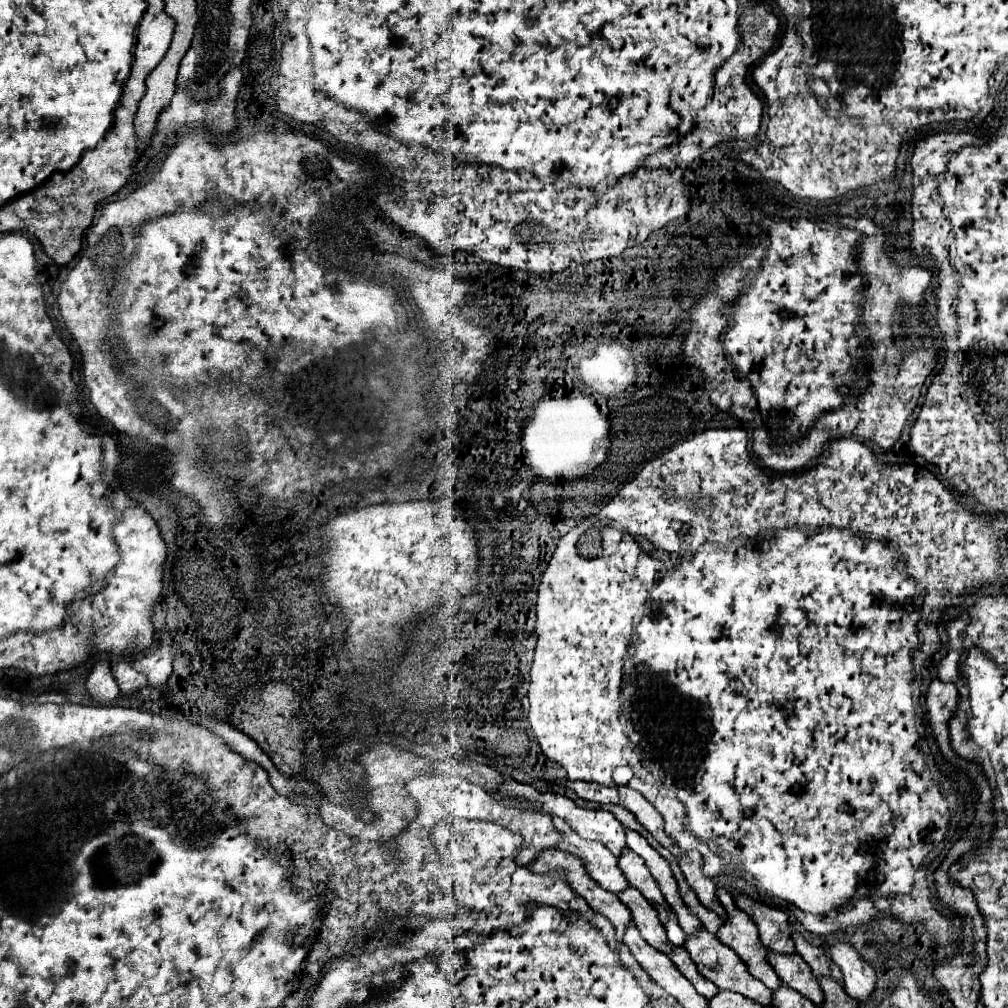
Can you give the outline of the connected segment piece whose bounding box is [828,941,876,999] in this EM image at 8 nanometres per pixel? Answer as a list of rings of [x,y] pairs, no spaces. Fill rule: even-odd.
[[[834,941],[828,951],[842,969],[846,993],[854,999],[868,997],[876,987],[876,973],[870,963],[864,961],[848,941]]]

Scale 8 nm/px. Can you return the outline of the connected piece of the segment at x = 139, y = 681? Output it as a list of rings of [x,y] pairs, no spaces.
[[[116,661],[112,663],[112,675],[118,681],[118,687],[122,693],[138,691],[146,685],[146,675],[138,673],[130,661]]]

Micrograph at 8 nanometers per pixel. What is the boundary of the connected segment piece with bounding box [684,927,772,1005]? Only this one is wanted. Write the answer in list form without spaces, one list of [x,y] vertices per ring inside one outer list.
[[[698,927],[692,935],[686,937],[684,949],[690,953],[690,959],[698,965],[698,971],[700,971],[706,979],[710,979],[718,989],[728,989],[728,991],[740,993],[740,995],[744,995],[744,997],[750,997],[750,999],[754,999],[754,1001],[758,1001],[758,1003],[762,1003],[762,1005],[770,1005],[770,999],[772,999],[770,995],[772,995],[772,991],[770,991],[764,983],[760,983],[756,977],[752,977],[752,975],[748,973],[748,969],[746,969],[746,963],[744,963],[730,947],[722,945],[722,943],[716,939],[716,935],[708,933],[704,927]]]

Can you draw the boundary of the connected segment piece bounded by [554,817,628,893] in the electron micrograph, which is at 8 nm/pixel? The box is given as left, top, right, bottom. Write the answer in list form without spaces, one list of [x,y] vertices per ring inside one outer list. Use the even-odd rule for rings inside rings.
[[[554,817],[554,827],[556,827],[556,831],[560,831],[560,835],[564,835],[564,839],[560,839],[560,843],[556,843],[556,847],[554,847],[556,851],[560,849],[564,853],[580,855],[590,877],[594,881],[598,881],[604,889],[618,893],[628,887],[626,877],[622,875],[622,871],[616,865],[616,857],[602,843],[582,839],[568,827],[568,823],[564,823],[558,817]]]

